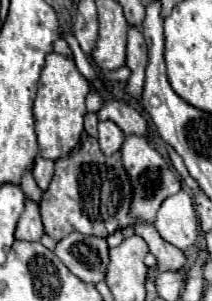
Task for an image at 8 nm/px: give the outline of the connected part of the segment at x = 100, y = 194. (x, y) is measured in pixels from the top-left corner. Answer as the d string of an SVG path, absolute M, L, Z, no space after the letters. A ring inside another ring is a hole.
M85 137L79 149L75 149L69 157L63 157L55 163L55 175L49 185L49 189L41 197L41 217L43 217L43 227L49 237L59 241L61 237L79 231L85 235L95 235L95 237L107 237L117 229L125 229L129 225L135 227L135 233L143 237L149 243L151 253L157 257L159 267L149 269L151 279L159 271L173 271L173 269L183 269L185 267L185 255L171 243L167 243L155 229L153 223L143 223L137 221L129 215L129 207L133 201L133 189L127 171L123 169L121 155L105 155L99 149L97 139Z

